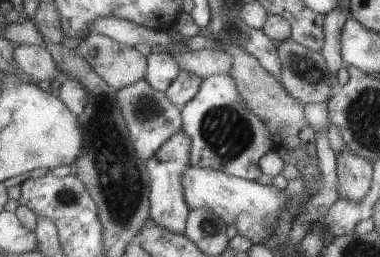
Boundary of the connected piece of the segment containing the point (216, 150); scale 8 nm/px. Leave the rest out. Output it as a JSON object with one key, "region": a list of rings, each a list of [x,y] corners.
{"region":[[[217,74],[205,78],[200,92],[188,104],[180,105],[185,122],[183,129],[192,137],[191,166],[214,169],[249,181],[260,180],[264,174],[261,158],[273,150],[273,135],[266,123],[252,111],[232,75]]]}

